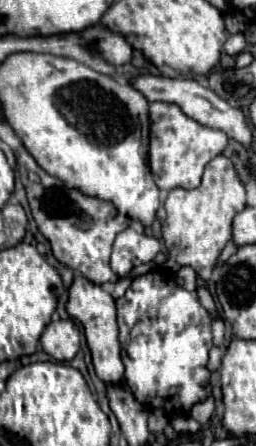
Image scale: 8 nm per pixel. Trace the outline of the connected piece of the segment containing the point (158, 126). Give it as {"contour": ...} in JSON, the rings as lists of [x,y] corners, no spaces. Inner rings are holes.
{"contour":[[[151,102],[149,104],[151,120],[151,142],[149,142],[149,166],[153,180],[161,190],[173,188],[197,188],[201,184],[203,168],[219,154],[225,152],[229,136],[221,130],[207,128],[193,118],[185,116],[177,104],[169,102]]]}

